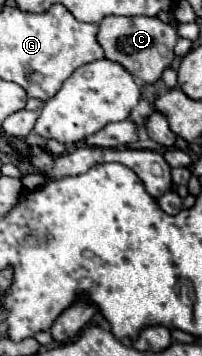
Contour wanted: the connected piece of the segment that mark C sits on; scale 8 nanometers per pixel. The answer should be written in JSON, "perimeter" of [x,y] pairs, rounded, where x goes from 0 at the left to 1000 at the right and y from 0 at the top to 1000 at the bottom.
{"perimeter":[[[520,48],[490,70],[480,110],[520,143],[520,166],[609,183],[658,216],[767,233],[797,222],[817,188],[866,171],[856,132],[886,110],[876,76],[847,65],[807,65],[777,48]]]}

